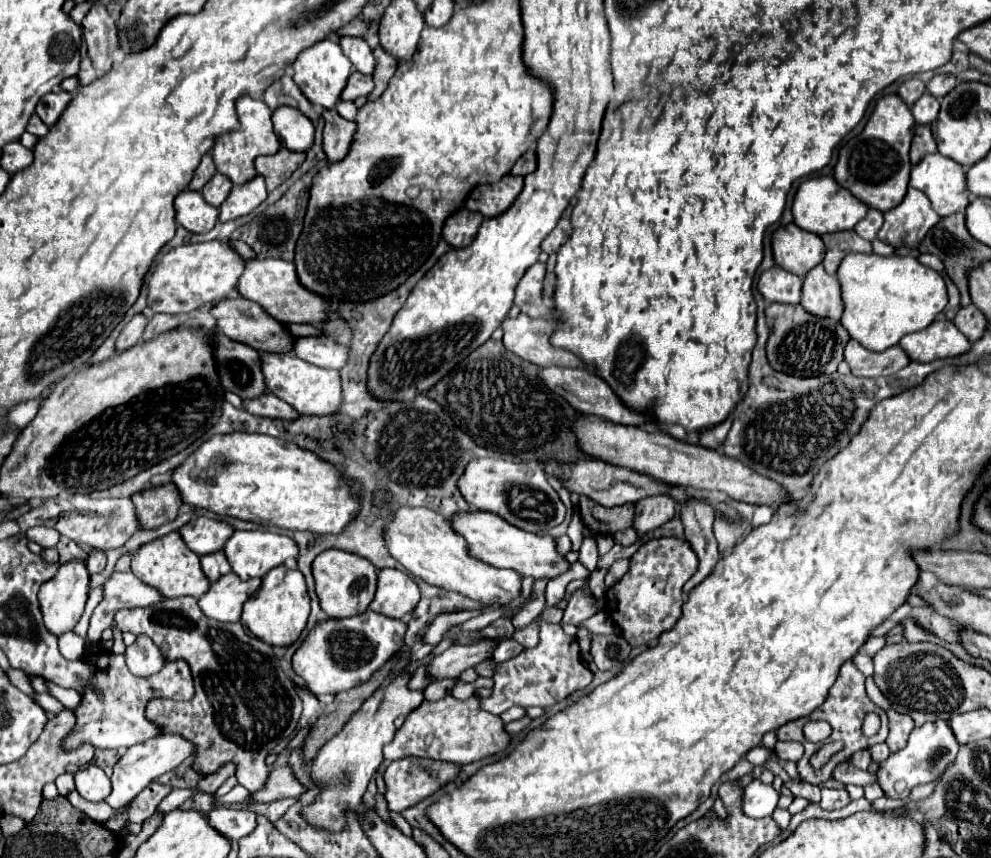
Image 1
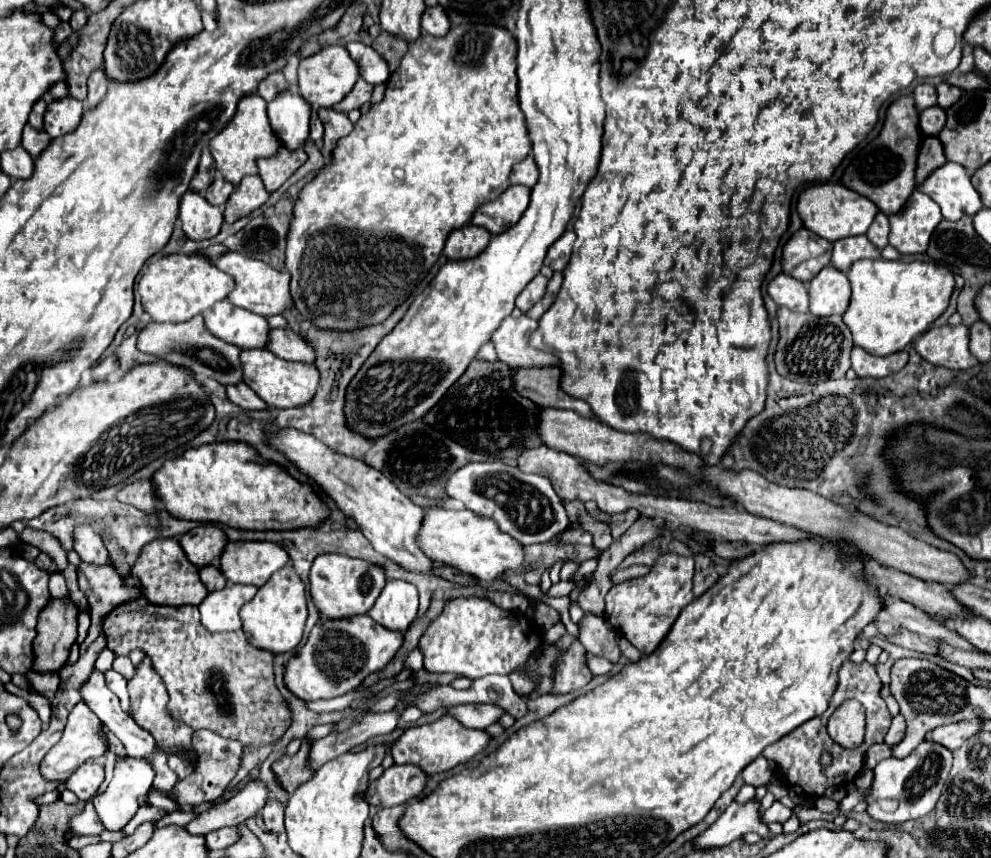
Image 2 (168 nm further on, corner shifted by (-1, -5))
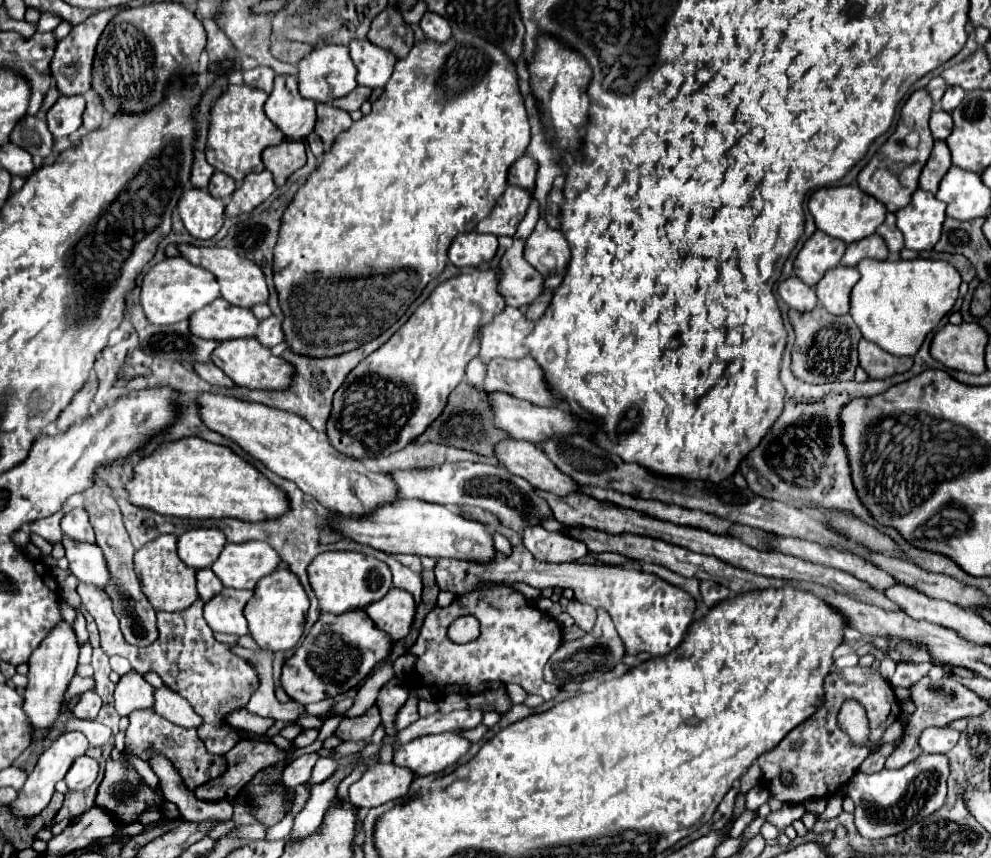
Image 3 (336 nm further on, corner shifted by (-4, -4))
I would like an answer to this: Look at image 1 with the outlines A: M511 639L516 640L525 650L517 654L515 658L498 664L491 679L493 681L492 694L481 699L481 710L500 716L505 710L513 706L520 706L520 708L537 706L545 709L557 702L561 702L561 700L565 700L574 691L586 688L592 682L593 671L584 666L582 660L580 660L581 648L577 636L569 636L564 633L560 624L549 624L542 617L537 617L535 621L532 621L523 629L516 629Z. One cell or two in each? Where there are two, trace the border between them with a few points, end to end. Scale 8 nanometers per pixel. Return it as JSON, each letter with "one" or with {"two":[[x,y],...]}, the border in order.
{"A":{"two":[[534,622],[538,625],[537,642],[531,648],[525,649]]}}

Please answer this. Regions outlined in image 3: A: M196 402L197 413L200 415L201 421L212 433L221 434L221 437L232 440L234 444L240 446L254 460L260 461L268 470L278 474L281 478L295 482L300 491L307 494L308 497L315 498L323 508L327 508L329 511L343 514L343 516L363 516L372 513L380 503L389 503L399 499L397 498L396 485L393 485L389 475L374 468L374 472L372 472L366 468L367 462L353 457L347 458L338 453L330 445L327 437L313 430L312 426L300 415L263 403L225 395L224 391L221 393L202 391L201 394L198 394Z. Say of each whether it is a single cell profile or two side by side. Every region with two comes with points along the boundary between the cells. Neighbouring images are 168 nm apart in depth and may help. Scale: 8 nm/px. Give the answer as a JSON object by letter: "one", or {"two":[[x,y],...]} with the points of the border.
{"A":"one"}

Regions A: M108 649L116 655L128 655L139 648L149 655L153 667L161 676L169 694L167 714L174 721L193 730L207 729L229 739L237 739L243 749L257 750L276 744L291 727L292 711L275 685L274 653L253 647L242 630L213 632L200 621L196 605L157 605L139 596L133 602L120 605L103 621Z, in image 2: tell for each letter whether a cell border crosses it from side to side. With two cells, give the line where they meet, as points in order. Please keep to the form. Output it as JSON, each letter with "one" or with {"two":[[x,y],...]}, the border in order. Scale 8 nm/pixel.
{"A":"one"}

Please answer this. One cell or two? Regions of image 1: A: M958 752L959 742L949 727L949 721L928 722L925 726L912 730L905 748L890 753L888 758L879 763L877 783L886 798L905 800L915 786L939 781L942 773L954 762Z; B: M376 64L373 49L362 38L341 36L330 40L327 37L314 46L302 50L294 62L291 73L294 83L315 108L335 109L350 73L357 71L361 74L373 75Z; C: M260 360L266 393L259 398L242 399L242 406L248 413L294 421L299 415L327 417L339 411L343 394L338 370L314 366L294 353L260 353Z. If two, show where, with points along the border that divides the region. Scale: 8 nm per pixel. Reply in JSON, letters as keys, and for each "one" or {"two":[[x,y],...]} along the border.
{"A":"one","B":{"two":[[338,38],[339,46],[349,60],[353,70]]},"C":{"two":[[266,392],[271,392],[285,401],[298,415]]}}

